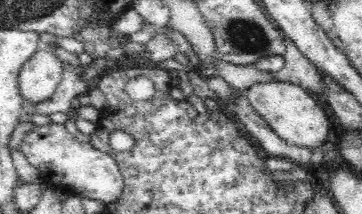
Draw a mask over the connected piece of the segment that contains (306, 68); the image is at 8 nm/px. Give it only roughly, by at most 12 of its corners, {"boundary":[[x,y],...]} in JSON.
{"boundary":[[286,36],[284,67],[273,78],[324,94],[321,71]]}

